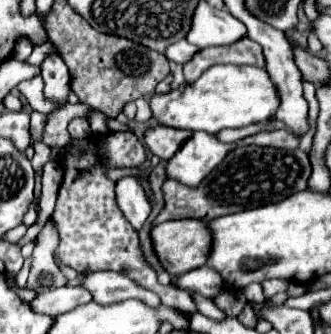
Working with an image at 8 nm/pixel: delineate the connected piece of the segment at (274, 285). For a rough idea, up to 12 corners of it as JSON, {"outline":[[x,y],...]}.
{"outline":[[274,278],[262,282],[266,298],[284,292],[288,280]]}

